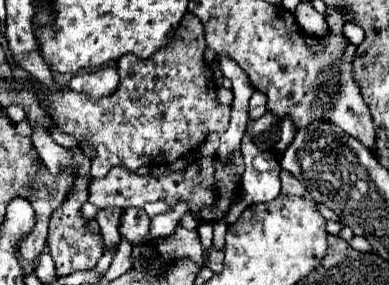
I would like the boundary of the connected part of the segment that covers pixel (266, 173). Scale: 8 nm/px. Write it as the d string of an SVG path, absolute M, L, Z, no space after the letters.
M248 136L242 140L246 172L242 176L242 198L248 204L270 202L280 194L280 164L272 152L260 152Z

